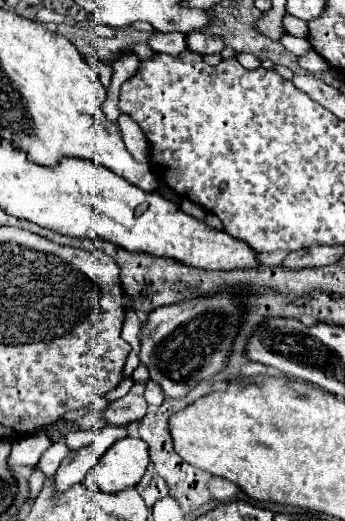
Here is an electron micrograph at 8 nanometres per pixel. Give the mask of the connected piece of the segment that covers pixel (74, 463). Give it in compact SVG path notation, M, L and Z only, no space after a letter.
M104 426L98 434L98 438L80 450L70 452L70 456L60 464L56 472L56 488L58 492L64 492L64 488L70 488L70 484L82 482L86 474L94 468L94 464L106 454L106 450L116 442L128 436L126 426Z

